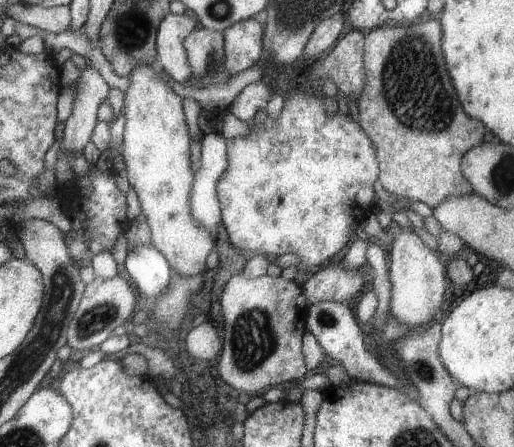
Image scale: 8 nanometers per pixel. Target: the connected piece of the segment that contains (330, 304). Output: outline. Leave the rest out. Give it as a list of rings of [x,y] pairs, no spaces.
[[[320,301],[309,305],[306,317],[306,328],[317,338],[325,353],[338,361],[348,372],[354,381],[364,381],[374,384],[382,384],[395,389],[402,388],[402,381],[389,369],[386,369],[364,347],[364,334],[358,326],[358,320],[354,312],[346,303],[334,301]]]

